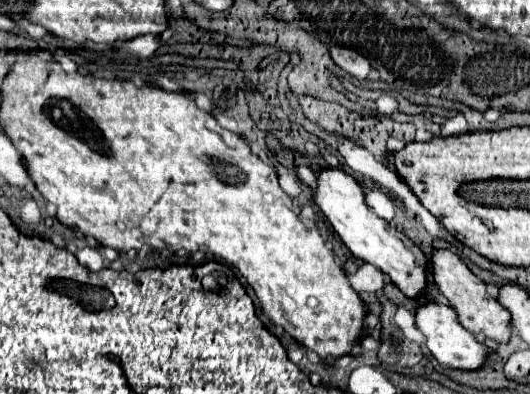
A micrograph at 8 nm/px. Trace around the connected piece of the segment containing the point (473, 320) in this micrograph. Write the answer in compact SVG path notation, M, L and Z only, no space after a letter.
M441 249L433 253L433 277L439 287L439 291L449 299L449 303L455 307L459 315L459 323L471 331L473 335L485 333L487 339L493 339L497 343L507 343L511 337L511 313L489 295L487 285L469 271L469 267L451 251Z

